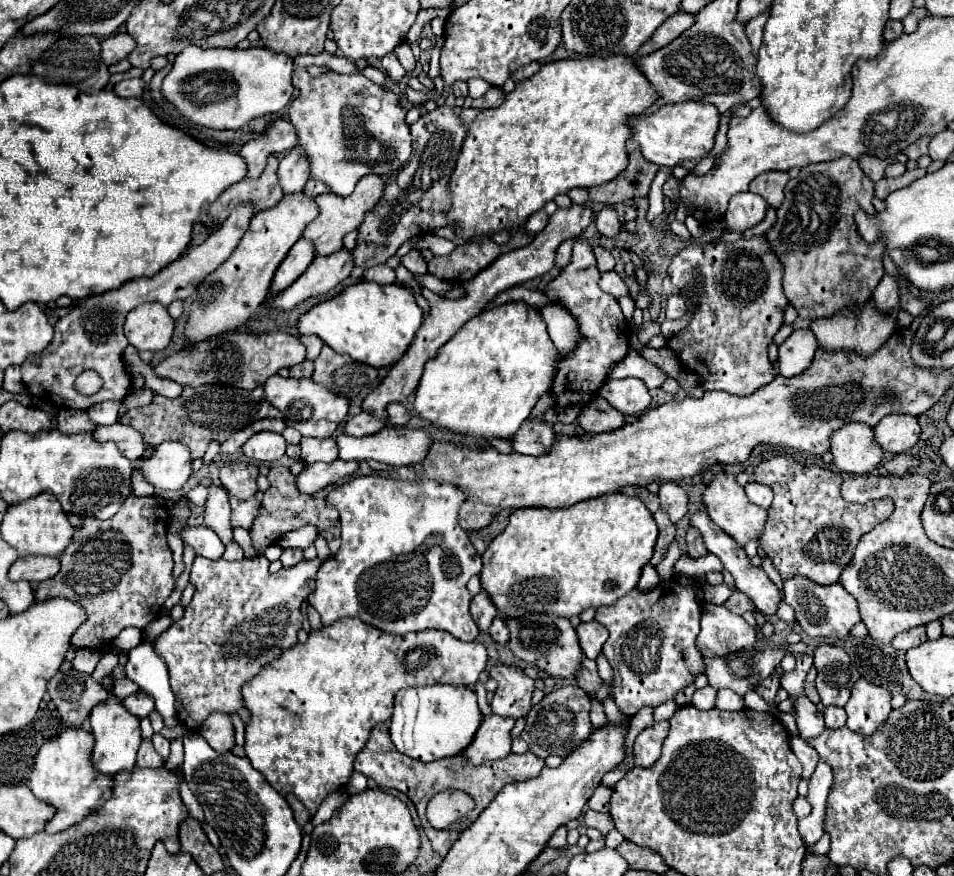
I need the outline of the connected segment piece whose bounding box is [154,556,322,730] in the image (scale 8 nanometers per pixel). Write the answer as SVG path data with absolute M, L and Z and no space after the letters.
M204 556L194 558L190 572L190 582L196 586L194 598L184 610L184 616L154 640L154 650L164 658L168 666L170 686L176 696L178 712L186 710L188 730L196 730L214 712L236 712L244 716L244 708L240 704L240 688L264 666L280 658L284 650L298 644L296 634L304 622L300 606L314 588L314 576L320 564L322 562L318 558L312 562L302 560L292 568L282 568L276 574L270 574L270 562L264 556L256 556L254 560L244 558L240 562L226 562L222 558L208 560Z

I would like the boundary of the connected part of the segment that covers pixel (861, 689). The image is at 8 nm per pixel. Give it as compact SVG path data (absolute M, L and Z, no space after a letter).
M862 678L854 684L852 696L844 710L848 714L846 726L850 730L854 730L862 736L872 736L892 710L890 692L886 688L880 688Z

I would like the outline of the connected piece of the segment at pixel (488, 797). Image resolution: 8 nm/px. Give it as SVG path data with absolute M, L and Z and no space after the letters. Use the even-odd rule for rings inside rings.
M376 724L376 728L372 728L370 732L370 738L368 738L368 744L362 748L362 752L356 756L356 762L354 762L354 770L364 774L366 778L372 778L378 786L386 786L386 788L396 788L400 792L404 792L416 806L418 810L418 816L420 816L420 822L422 822L422 830L424 834L428 836L428 840L432 842L432 848L440 854L440 856L446 856L446 852L450 850L450 846L454 844L454 840L458 838L458 834L462 832L464 826L472 824L478 814L494 800L494 796L508 784L508 782L520 782L520 780L532 780L536 778L542 768L546 766L544 760L540 760L538 756L534 756L532 752L526 752L522 756L518 754L508 754L500 760L492 760L488 764L482 764L482 766L472 766L466 762L464 756L450 756L450 758L440 758L436 762L422 762L422 760L414 760L414 758L408 758L404 756L402 752L396 752L396 746L392 744L390 740L390 732L388 732L388 726L386 724ZM448 788L456 788L456 790L462 790L462 792L468 792L474 800L476 800L476 810L466 816L464 820L456 822L454 826L450 828L444 828L444 830L436 830L432 828L428 822L426 822L426 804L428 800L440 792L440 790L448 790Z

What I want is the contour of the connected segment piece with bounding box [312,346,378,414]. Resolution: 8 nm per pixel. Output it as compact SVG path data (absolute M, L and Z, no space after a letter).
M324 346L320 356L314 360L314 374L312 374L312 380L316 384L322 384L326 386L330 392L334 392L336 396L342 396L346 400L350 400L354 404L354 412L350 414L358 414L360 412L360 402L364 400L364 396L368 392L372 392L374 388L374 380L378 376L378 370L368 366L368 364L362 364L362 362L356 362L352 360L350 356L344 356L344 354L338 354L334 352L330 346Z

